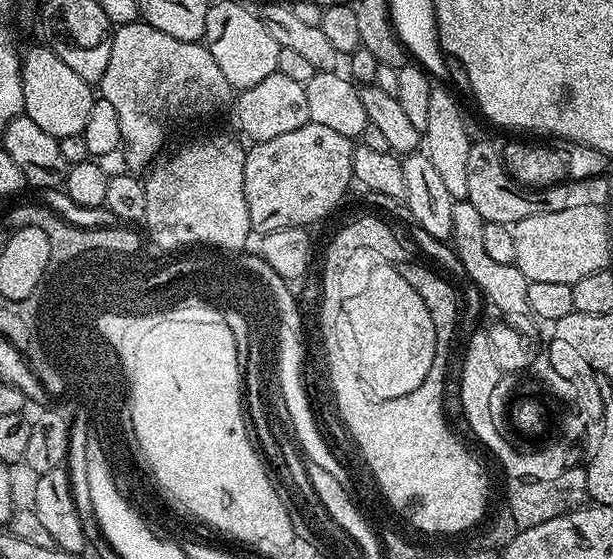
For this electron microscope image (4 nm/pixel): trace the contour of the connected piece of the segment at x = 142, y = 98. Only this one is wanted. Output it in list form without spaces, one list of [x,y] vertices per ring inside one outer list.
[[[141,19],[121,23],[115,28],[111,58],[108,60],[108,68],[104,69],[100,95],[116,108],[116,114],[120,116],[121,149],[126,152],[131,172],[145,172],[159,158],[169,119],[182,119],[185,115],[206,115],[209,111],[224,106],[229,101],[230,94],[231,85],[224,73],[220,73],[219,65],[205,44],[179,41],[168,33],[153,29]]]

